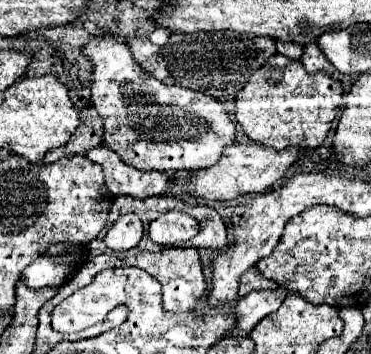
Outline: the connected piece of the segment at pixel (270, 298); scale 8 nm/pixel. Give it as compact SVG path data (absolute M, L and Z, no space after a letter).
M278 287L278 289L258 289L258 291L250 291L248 295L240 297L236 301L236 327L228 333L232 337L246 337L252 327L262 321L266 315L274 313L284 297L288 295L286 287Z

